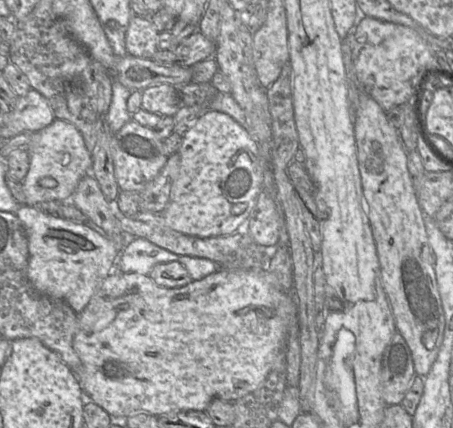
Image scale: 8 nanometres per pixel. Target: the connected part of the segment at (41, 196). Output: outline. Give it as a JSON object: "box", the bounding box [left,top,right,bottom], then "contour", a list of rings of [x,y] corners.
{"box":[22,119,92,205],"contour":[[[55,119],[47,127],[31,133],[27,152],[29,171],[22,180],[26,205],[40,205],[48,201],[69,201],[80,179],[91,173],[92,159],[82,134],[70,122]]]}

